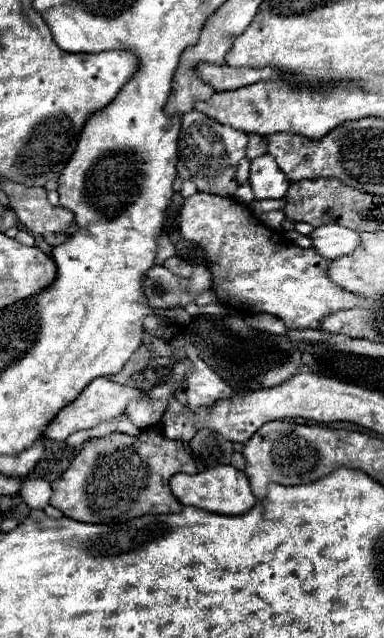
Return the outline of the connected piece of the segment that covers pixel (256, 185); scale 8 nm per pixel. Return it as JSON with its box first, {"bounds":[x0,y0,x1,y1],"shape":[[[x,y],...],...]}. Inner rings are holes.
{"bounds":[248,155,290,199],"shape":[[[260,155],[250,165],[248,179],[254,199],[282,199],[290,187],[288,177],[278,169],[274,157]]]}

